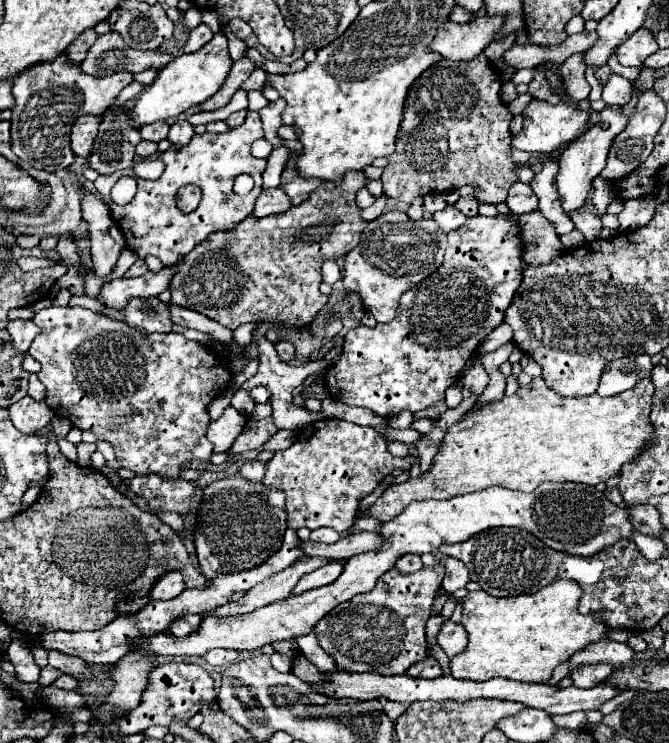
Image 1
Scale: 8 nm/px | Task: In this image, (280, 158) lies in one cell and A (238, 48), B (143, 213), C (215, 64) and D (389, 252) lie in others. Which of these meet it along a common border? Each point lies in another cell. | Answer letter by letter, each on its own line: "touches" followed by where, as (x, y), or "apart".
A: apart
B: touches (262, 173)
C: apart
D: apart

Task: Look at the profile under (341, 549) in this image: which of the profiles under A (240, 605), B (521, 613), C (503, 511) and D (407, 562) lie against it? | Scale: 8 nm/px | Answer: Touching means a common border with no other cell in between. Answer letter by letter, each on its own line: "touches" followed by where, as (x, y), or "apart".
A: touches (325, 557)
B: apart
C: touches (372, 549)
D: apart

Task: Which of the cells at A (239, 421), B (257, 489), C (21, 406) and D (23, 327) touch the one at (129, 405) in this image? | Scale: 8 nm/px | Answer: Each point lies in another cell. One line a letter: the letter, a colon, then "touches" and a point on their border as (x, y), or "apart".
A: touches (207, 437)
B: apart
C: touches (50, 407)
D: touches (37, 334)

